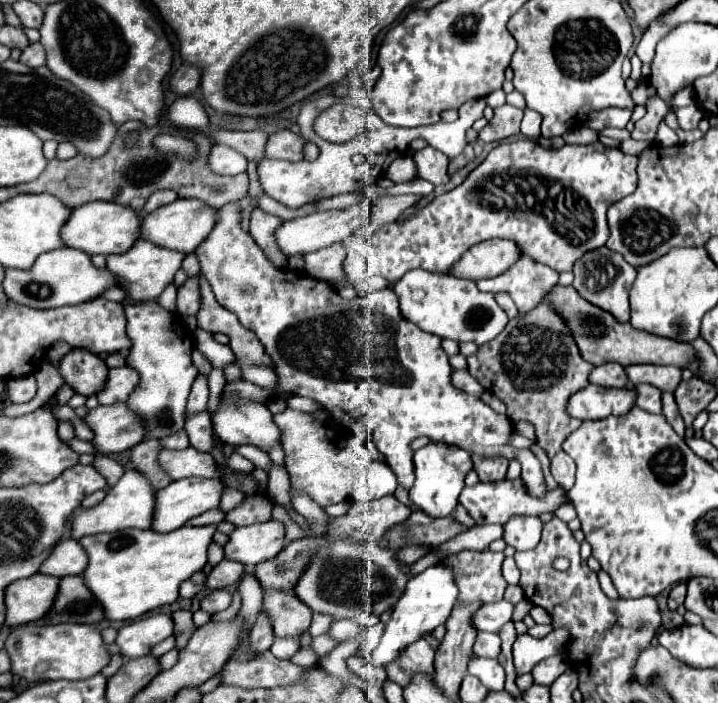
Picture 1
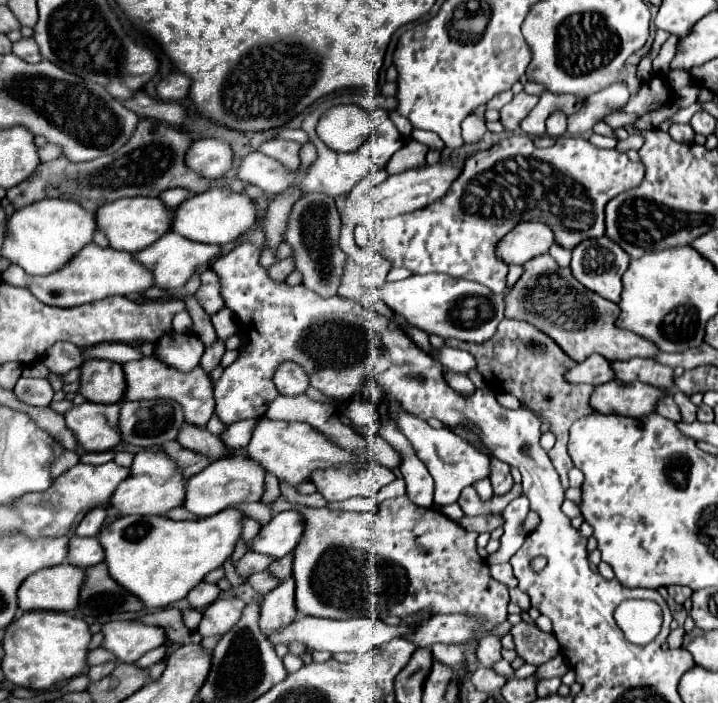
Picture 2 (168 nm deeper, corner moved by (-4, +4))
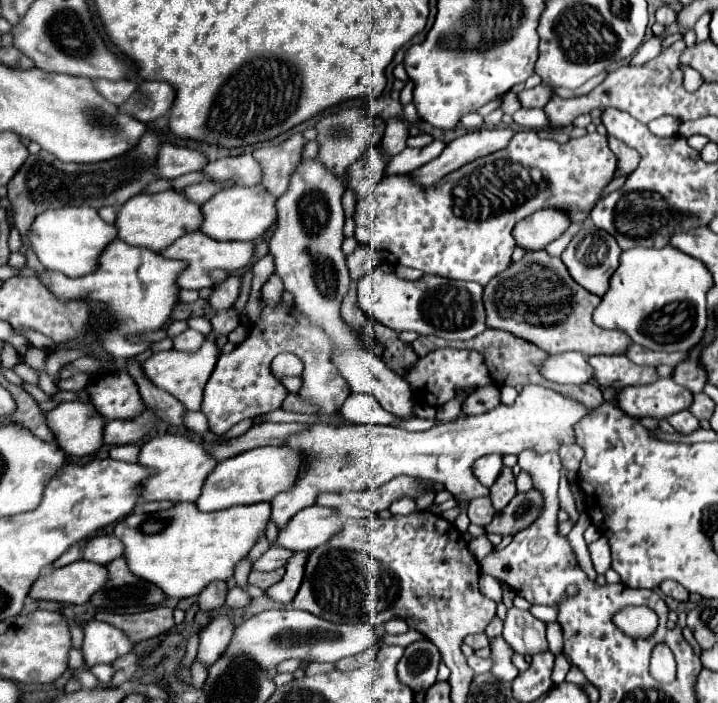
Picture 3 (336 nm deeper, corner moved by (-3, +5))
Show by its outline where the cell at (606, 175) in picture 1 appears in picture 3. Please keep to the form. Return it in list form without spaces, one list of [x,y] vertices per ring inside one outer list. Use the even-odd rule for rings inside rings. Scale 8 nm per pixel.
[[[519,131],[517,137],[511,139],[509,147],[463,165],[437,181],[437,185],[421,187],[407,173],[385,177],[379,183],[379,207],[371,245],[381,263],[391,263],[393,259],[399,265],[413,267],[423,273],[487,285],[491,277],[505,271],[511,263],[515,249],[511,235],[515,215],[531,215],[543,207],[561,207],[569,211],[573,221],[583,221],[601,197],[601,191],[613,179],[615,169],[617,157],[609,149],[607,137],[599,133],[569,139],[561,145],[551,139],[541,139],[535,131]]]

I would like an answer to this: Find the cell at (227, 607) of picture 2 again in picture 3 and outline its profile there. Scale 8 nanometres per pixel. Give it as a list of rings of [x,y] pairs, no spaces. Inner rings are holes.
[[[217,615],[201,633],[197,661],[209,669],[223,655],[223,649],[229,645],[233,637],[233,629],[235,625],[227,615]]]

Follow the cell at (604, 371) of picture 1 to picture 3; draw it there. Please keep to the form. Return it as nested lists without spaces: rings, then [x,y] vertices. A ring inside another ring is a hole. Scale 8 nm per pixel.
[[[557,353],[541,363],[541,375],[553,383],[581,385],[593,377],[593,369],[581,353]]]

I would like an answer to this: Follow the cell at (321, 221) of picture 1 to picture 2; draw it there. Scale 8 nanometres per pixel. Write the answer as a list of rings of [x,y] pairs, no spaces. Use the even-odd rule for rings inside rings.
[[[458,158],[450,164],[442,160],[434,166],[424,166],[418,170],[406,170],[402,174],[388,176],[386,182],[374,186],[368,194],[360,196],[352,204],[346,204],[346,208],[340,212],[340,218],[342,218],[342,222],[352,222],[354,226],[358,226],[358,224],[364,224],[366,220],[380,220],[380,218],[390,218],[390,216],[414,212],[422,206],[428,206],[436,198],[442,198],[446,194],[446,190],[450,188],[450,184],[460,174],[460,170],[462,170],[462,160]]]

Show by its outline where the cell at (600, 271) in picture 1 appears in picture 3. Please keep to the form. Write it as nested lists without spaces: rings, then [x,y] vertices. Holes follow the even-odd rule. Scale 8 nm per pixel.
[[[585,225],[569,241],[567,249],[561,253],[561,261],[567,265],[569,275],[581,287],[585,287],[585,289],[589,289],[589,293],[601,297],[609,289],[609,277],[613,275],[613,269],[617,269],[617,265],[619,265],[619,255],[621,255],[621,249],[619,249],[617,241],[613,239],[613,235],[609,235],[603,229],[597,229],[593,225]]]

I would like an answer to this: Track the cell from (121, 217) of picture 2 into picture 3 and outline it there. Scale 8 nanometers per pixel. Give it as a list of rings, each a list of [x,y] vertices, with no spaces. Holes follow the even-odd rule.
[[[167,189],[161,193],[153,195],[137,195],[133,201],[127,201],[119,211],[117,211],[117,229],[119,229],[119,239],[129,243],[129,245],[139,245],[147,247],[151,251],[163,251],[167,249],[177,237],[183,237],[185,233],[199,231],[203,223],[203,213],[197,203],[189,201],[183,193]]]

